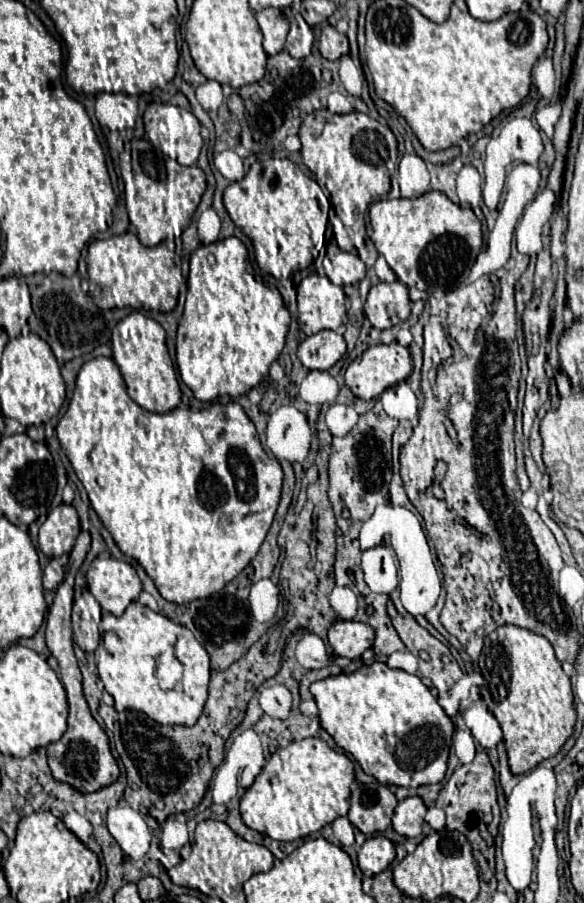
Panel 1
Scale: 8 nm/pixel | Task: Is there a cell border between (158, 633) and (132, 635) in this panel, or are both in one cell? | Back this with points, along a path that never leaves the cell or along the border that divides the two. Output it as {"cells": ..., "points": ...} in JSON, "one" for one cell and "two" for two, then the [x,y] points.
{"cells":"one","points":[[145,633]]}

